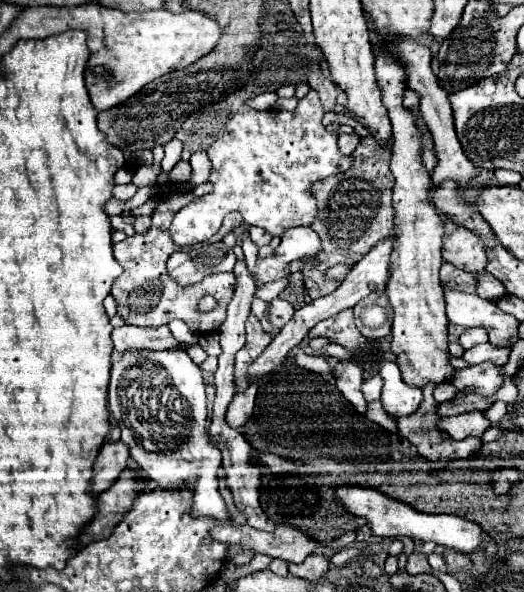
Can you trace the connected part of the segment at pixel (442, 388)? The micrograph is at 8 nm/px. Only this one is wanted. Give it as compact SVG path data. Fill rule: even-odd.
M444 383L435 388L434 398L438 404L453 399L457 389L451 383Z

